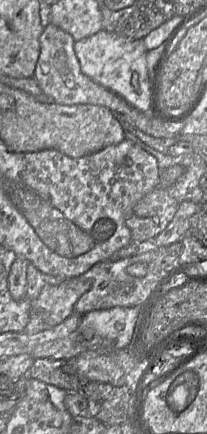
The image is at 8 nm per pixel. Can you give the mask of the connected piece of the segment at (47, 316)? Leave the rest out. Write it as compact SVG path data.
M66 279L58 285L46 285L39 296L31 301L29 320L23 332L35 334L65 321L74 311L74 305L82 294L87 292L91 283L87 279Z

